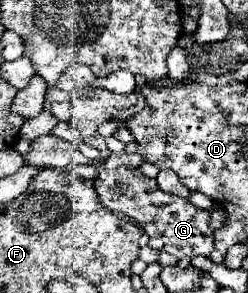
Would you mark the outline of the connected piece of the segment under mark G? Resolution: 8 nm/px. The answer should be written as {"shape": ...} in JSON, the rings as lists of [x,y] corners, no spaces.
{"shape":[[[125,167],[113,171],[97,169],[97,179],[93,181],[93,187],[95,191],[99,191],[99,201],[105,209],[109,209],[111,213],[127,215],[143,227],[143,231],[149,235],[149,247],[167,251],[177,259],[211,255],[213,233],[209,229],[209,211],[193,207],[187,199],[165,193],[163,189],[159,189],[155,179]]]}

